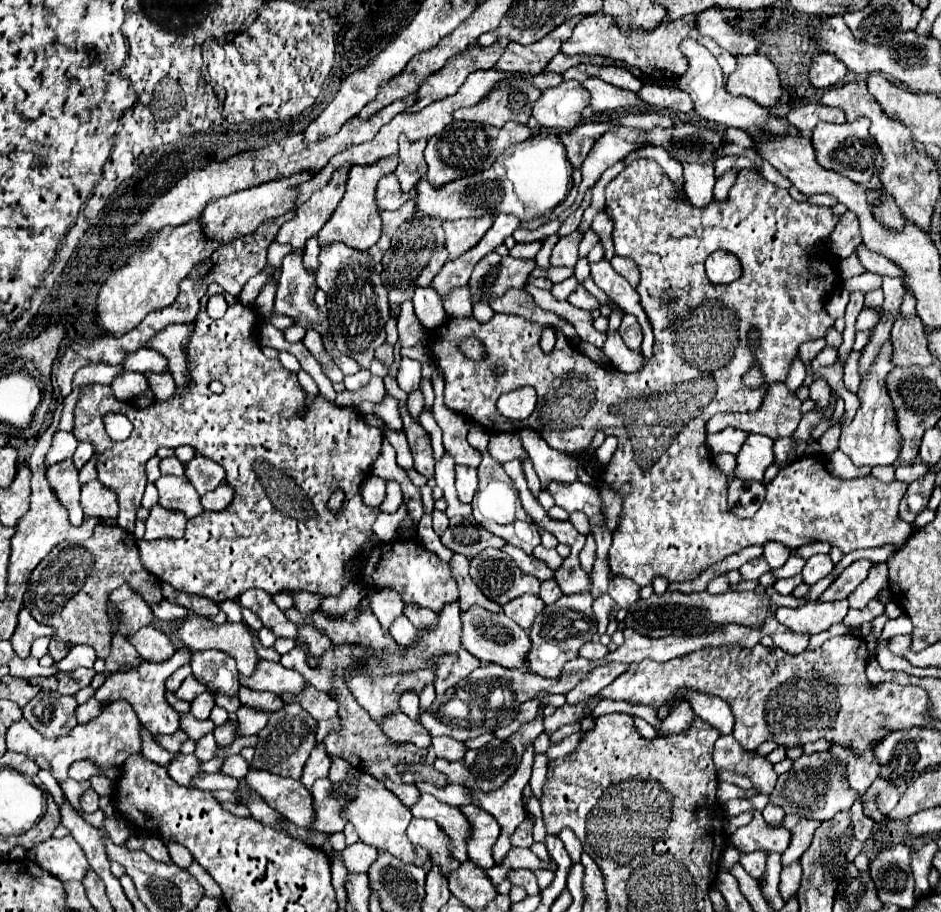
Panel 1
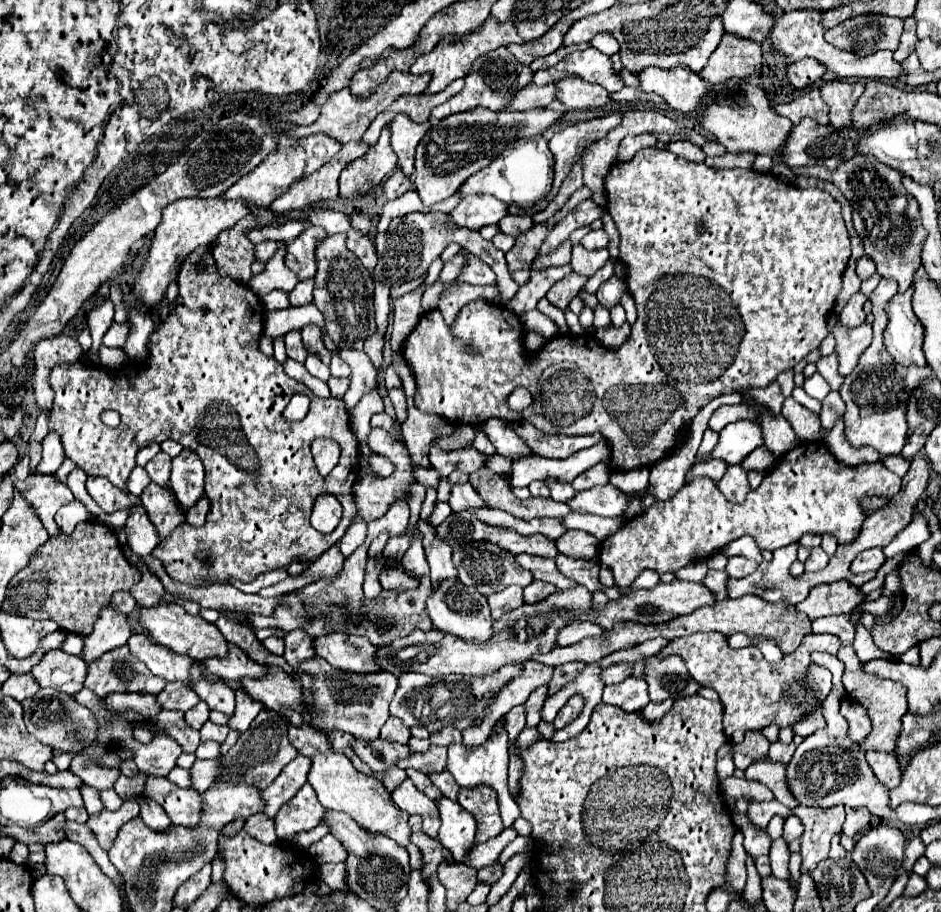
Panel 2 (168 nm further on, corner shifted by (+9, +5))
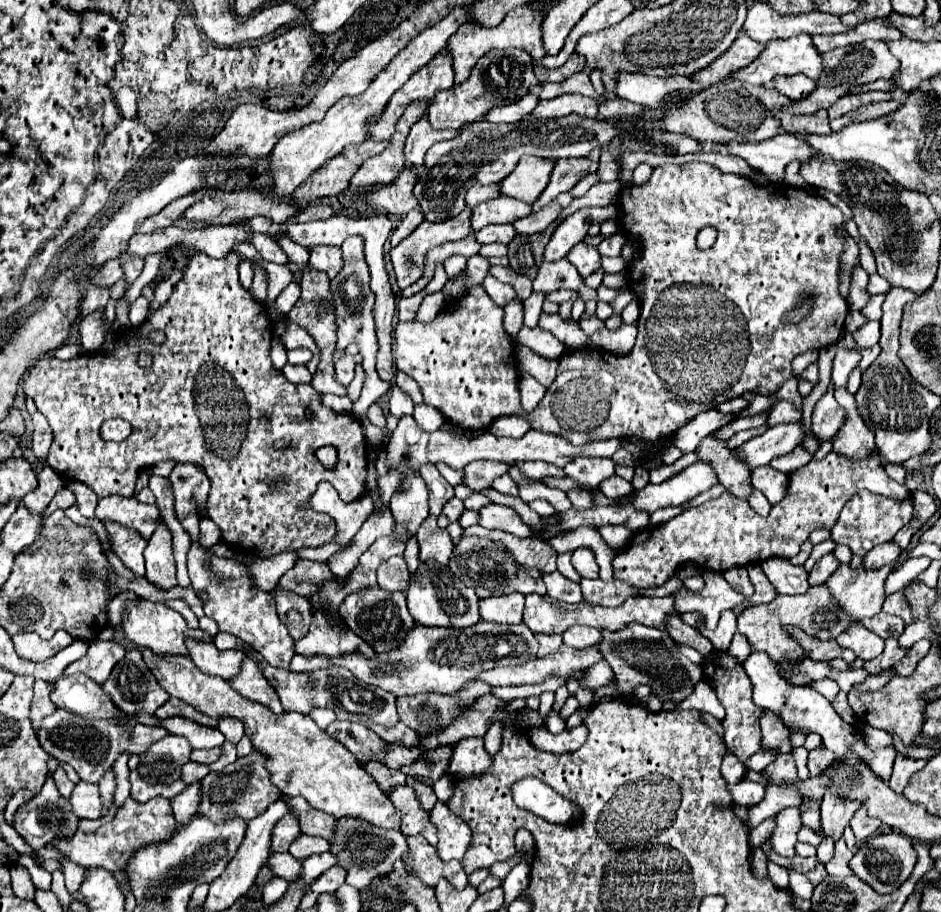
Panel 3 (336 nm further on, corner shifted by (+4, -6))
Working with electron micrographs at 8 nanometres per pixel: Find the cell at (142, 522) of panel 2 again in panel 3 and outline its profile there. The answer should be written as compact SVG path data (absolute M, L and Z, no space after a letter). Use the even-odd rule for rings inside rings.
M102 519L106 533L108 533L108 541L112 551L120 557L120 561L138 577L142 577L146 573L144 569L144 547L146 541L132 529L128 527L120 527L118 523L108 523L108 519Z

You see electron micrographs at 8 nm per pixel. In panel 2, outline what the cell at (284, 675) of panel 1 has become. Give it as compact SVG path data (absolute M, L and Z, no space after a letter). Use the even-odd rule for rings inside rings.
M229 644L229 654L225 658L207 658L203 660L207 670L215 676L223 676L223 680L243 680L253 678L259 680L261 676L267 676L267 666L261 666L253 662L241 648Z

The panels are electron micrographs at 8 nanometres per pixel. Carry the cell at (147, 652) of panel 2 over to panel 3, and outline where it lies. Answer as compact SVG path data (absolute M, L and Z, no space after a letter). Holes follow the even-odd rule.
M142 649L142 655L158 685L170 697L182 699L210 717L240 719L244 723L244 735L252 741L252 747L268 759L266 767L270 771L272 785L276 785L286 797L302 795L312 807L332 817L352 815L382 829L400 827L400 811L386 799L376 781L358 765L356 757L344 745L328 737L308 715L276 715L260 703L242 699L242 695L236 695L224 679L202 673L188 655L156 655L148 649Z

